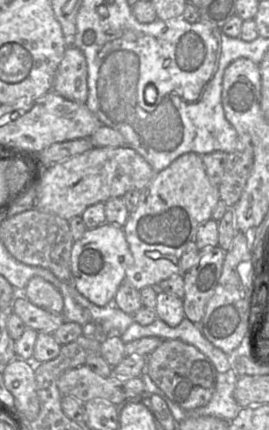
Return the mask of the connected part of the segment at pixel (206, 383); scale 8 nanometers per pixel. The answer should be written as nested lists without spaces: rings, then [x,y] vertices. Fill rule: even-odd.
[[[164,340],[146,357],[145,372],[172,402],[184,410],[207,405],[216,387],[217,371],[213,363],[195,346],[181,340]]]

